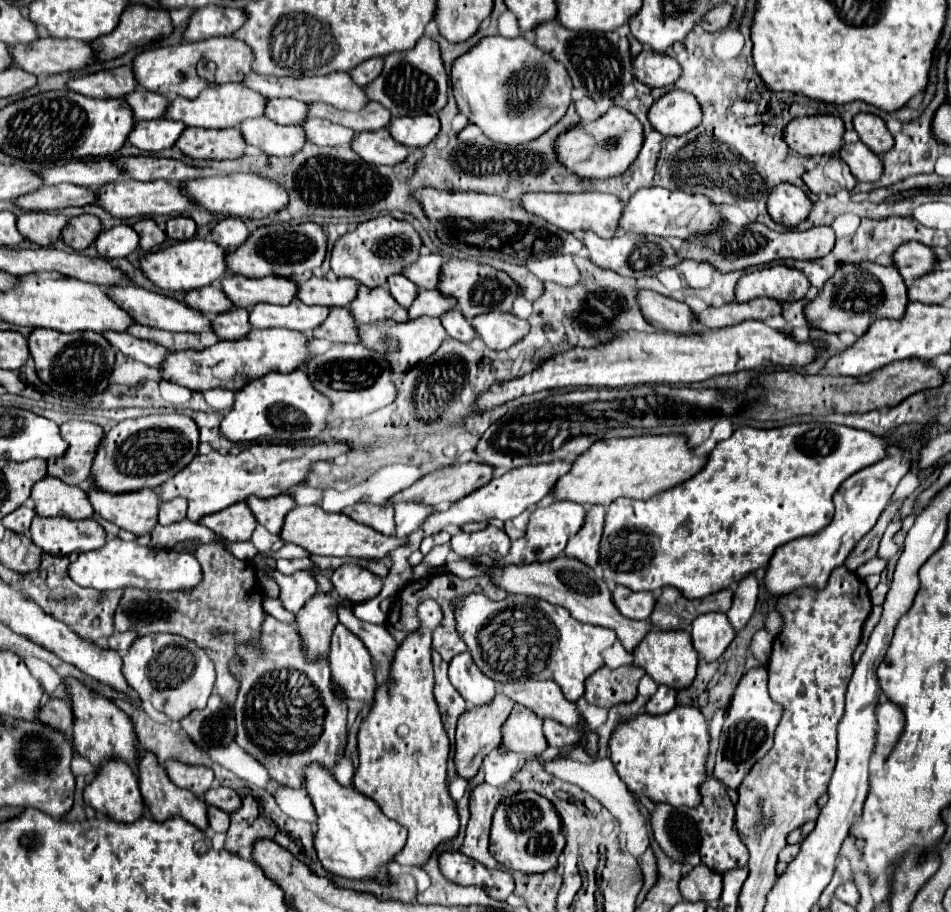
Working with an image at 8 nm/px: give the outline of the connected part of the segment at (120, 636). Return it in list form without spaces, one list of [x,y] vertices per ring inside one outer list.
[[[115,632],[115,634],[107,640],[107,644],[109,644],[109,648],[113,648],[113,650],[119,652],[121,656],[125,656],[125,654],[127,654],[127,648],[129,648],[131,642],[133,642],[133,638],[135,638],[135,632]]]

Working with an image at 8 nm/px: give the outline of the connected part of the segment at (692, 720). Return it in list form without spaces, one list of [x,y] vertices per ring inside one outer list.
[[[677,706],[671,712],[659,716],[639,714],[633,720],[619,724],[619,728],[613,732],[609,740],[609,756],[615,764],[619,778],[629,786],[631,792],[641,794],[655,804],[665,802],[675,808],[679,806],[695,808],[701,804],[699,786],[703,784],[703,780],[707,780],[705,764],[709,758],[709,724],[705,716],[691,706]]]

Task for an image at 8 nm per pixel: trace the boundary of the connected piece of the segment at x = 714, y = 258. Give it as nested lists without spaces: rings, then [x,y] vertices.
[[[753,222],[747,226],[725,224],[719,232],[715,232],[715,236],[691,236],[691,240],[683,240],[683,246],[677,252],[679,252],[679,258],[683,260],[707,262],[721,274],[727,274],[733,270],[749,268],[749,266],[763,266],[781,258],[799,258],[799,260],[821,258],[831,252],[833,244],[835,244],[835,232],[831,226],[773,232],[765,224]]]

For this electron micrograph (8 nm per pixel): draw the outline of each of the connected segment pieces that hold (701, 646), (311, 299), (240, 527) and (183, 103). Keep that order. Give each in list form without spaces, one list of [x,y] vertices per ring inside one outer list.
[[[709,612],[709,614],[699,616],[693,622],[691,638],[693,638],[695,650],[707,662],[713,662],[731,644],[731,640],[735,638],[735,630],[731,628],[731,624],[723,612]]]
[[[309,278],[305,282],[297,282],[297,298],[305,304],[319,304],[319,306],[349,306],[349,302],[357,294],[357,280],[351,278]]]
[[[245,502],[233,504],[231,508],[225,508],[223,512],[205,516],[203,520],[199,520],[199,524],[211,528],[213,532],[221,534],[223,538],[231,540],[231,542],[241,542],[241,540],[249,540],[257,520],[251,512],[251,508]]]
[[[212,61],[200,63],[197,72],[199,72],[199,76],[209,80],[209,86],[195,100],[173,98],[171,104],[167,106],[165,118],[181,120],[187,126],[199,126],[199,128],[235,128],[245,118],[263,116],[263,110],[265,110],[265,98],[263,96],[259,96],[255,90],[245,88],[243,84],[215,84],[215,69],[216,64]]]

